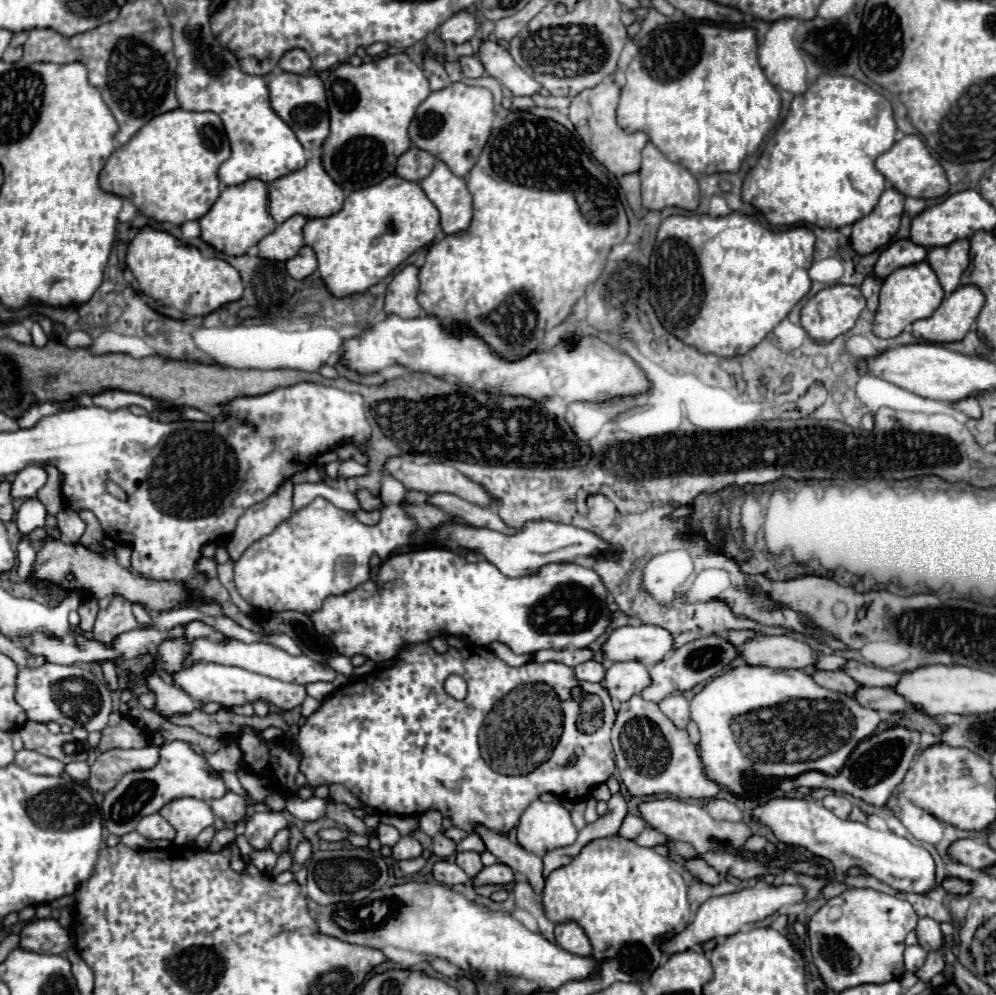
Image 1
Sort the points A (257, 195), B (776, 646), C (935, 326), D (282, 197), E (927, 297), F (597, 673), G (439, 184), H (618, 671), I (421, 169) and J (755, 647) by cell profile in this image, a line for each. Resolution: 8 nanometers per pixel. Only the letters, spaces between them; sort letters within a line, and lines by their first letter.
A
B J
C
D
E
F
G
H
I

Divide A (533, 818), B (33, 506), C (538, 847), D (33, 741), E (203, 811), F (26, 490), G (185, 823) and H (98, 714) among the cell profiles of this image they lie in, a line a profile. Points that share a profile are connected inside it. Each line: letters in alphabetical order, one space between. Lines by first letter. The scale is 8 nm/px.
A C
B
D
E G
F
H

